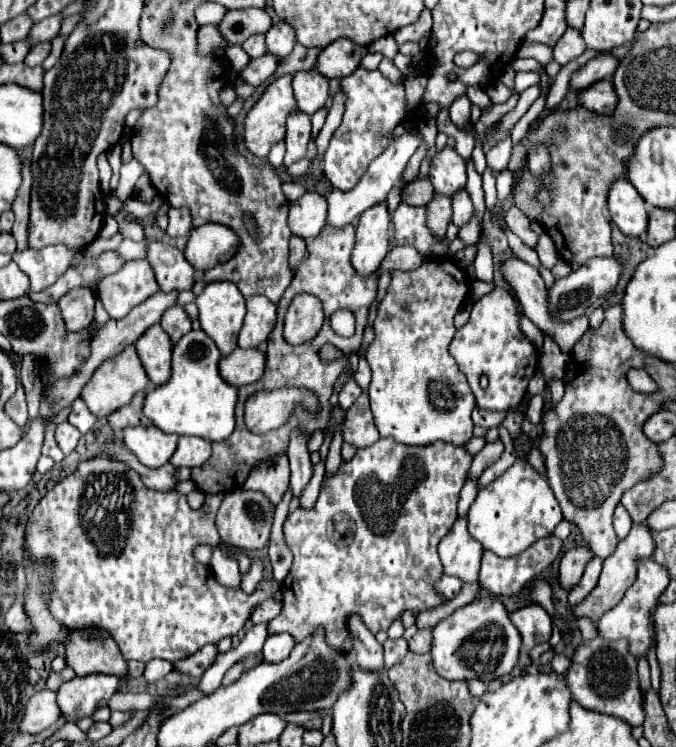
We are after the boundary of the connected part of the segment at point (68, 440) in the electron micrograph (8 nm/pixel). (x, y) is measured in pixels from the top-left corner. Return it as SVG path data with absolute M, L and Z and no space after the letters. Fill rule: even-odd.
M63 422L63 424L59 424L57 430L55 430L55 438L57 438L57 444L59 444L59 448L63 450L63 454L69 456L69 454L75 450L81 434L79 434L79 430L77 430L75 426L71 426L69 422Z

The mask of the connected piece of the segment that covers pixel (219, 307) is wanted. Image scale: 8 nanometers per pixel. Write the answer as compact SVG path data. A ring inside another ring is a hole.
M211 282L195 300L201 330L217 344L221 356L237 348L237 336L245 318L245 298L231 282Z

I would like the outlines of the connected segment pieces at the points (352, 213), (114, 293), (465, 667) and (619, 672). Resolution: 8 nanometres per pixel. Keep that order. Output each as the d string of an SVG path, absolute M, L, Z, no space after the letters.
M409 132L409 134L403 134L395 140L395 144L391 144L391 148L387 148L387 152L383 152L383 156L377 156L371 164L369 164L369 170L365 172L365 176L359 180L359 184L349 190L349 192L339 192L339 190L331 190L327 194L327 202L329 202L329 216L327 216L327 222L331 226L345 226L345 224L351 224L355 218L359 218L367 208L375 206L375 204L381 204L385 202L385 196L387 192L395 186L395 182L399 182L409 158L417 152L417 148L423 144L423 136L417 132Z
M133 260L133 262L125 262L123 268L111 276L105 276L99 282L99 298L103 302L103 308L107 310L107 314L111 318L123 318L133 306L141 304L143 300L147 300L149 296L153 296L155 292L159 292L159 284L155 280L155 274L151 270L151 264L147 260Z
M483 598L457 608L433 628L431 656L437 674L447 680L493 680L513 670L519 658L519 648L521 636L511 624L505 606L497 598Z
M595 638L591 642L581 642L573 654L573 664L567 672L567 686L571 688L573 700L587 710L617 716L625 720L631 728L643 726L643 692L637 684L637 660L629 654L627 642L609 642Z

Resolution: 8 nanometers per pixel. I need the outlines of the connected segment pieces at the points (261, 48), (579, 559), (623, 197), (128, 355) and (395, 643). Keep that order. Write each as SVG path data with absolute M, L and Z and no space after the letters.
M255 34L255 36L247 38L241 46L243 46L243 50L251 58L257 58L257 56L265 56L267 54L267 46L265 46L265 36L263 34Z
M575 546L563 554L559 564L559 582L565 590L573 588L575 582L581 580L583 568L587 566L587 560L591 560L591 556L591 548L587 546Z
M627 178L611 184L607 194L607 208L611 220L627 236L641 236L647 230L647 208L639 192Z
M127 346L123 352L119 352L117 356L105 360L91 376L91 380L83 386L83 392L81 392L81 398L85 400L87 408L97 416L97 418L105 418L109 416L111 412L115 412L117 408L125 406L127 402L131 402L131 398L145 390L149 386L149 378L141 366L141 360L135 352L133 346Z
M401 636L401 638L397 638L397 640L387 640L385 644L383 644L383 648L385 648L385 658L387 658L387 666L393 666L395 662L399 662L407 652L409 652L409 644L407 644L407 640Z

